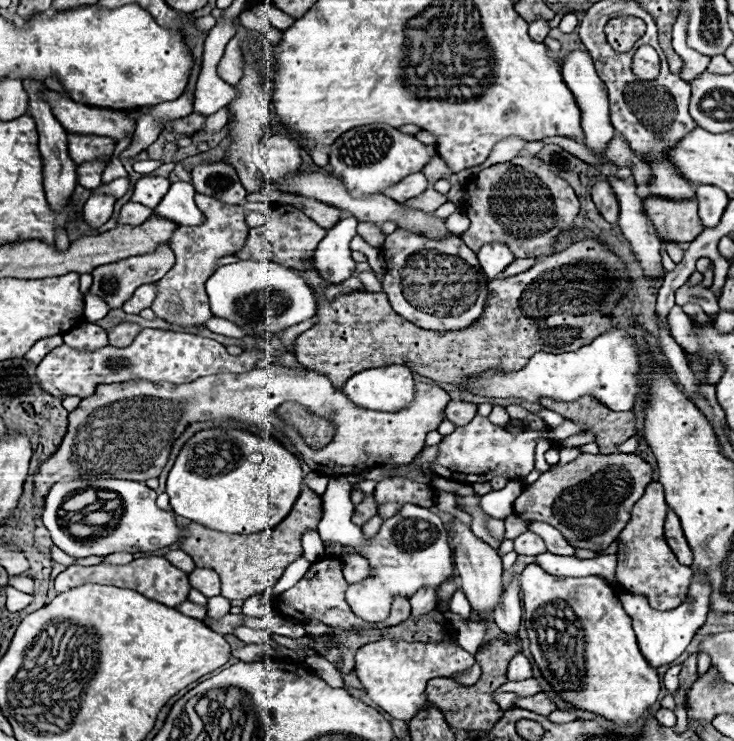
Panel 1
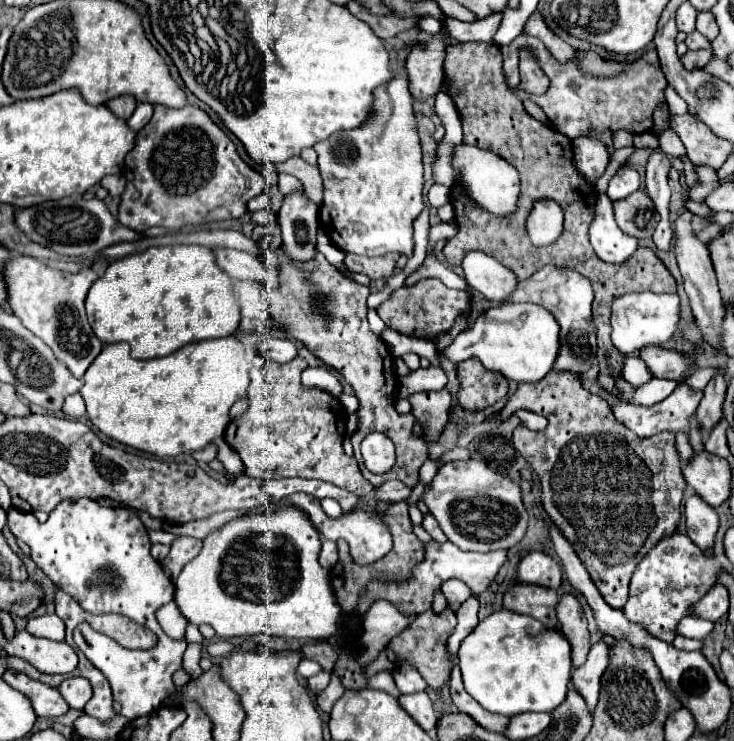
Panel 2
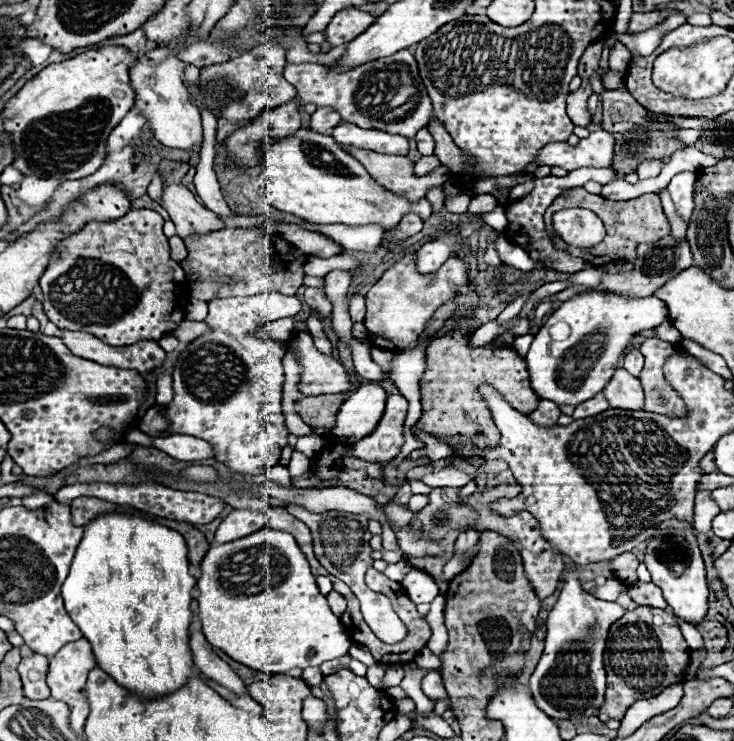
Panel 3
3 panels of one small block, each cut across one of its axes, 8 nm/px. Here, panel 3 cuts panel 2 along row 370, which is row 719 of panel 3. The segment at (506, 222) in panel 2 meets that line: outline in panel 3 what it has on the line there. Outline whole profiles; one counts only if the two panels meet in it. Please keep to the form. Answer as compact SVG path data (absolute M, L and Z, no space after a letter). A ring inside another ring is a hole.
M638 606L634 610L624 612L624 616L612 624L604 652L608 688L598 718L602 722L608 722L612 718L622 720L626 710L636 701L654 698L672 684L682 684L686 680L688 660L690 650L672 612L646 606ZM646 612L656 614L648 616Z

